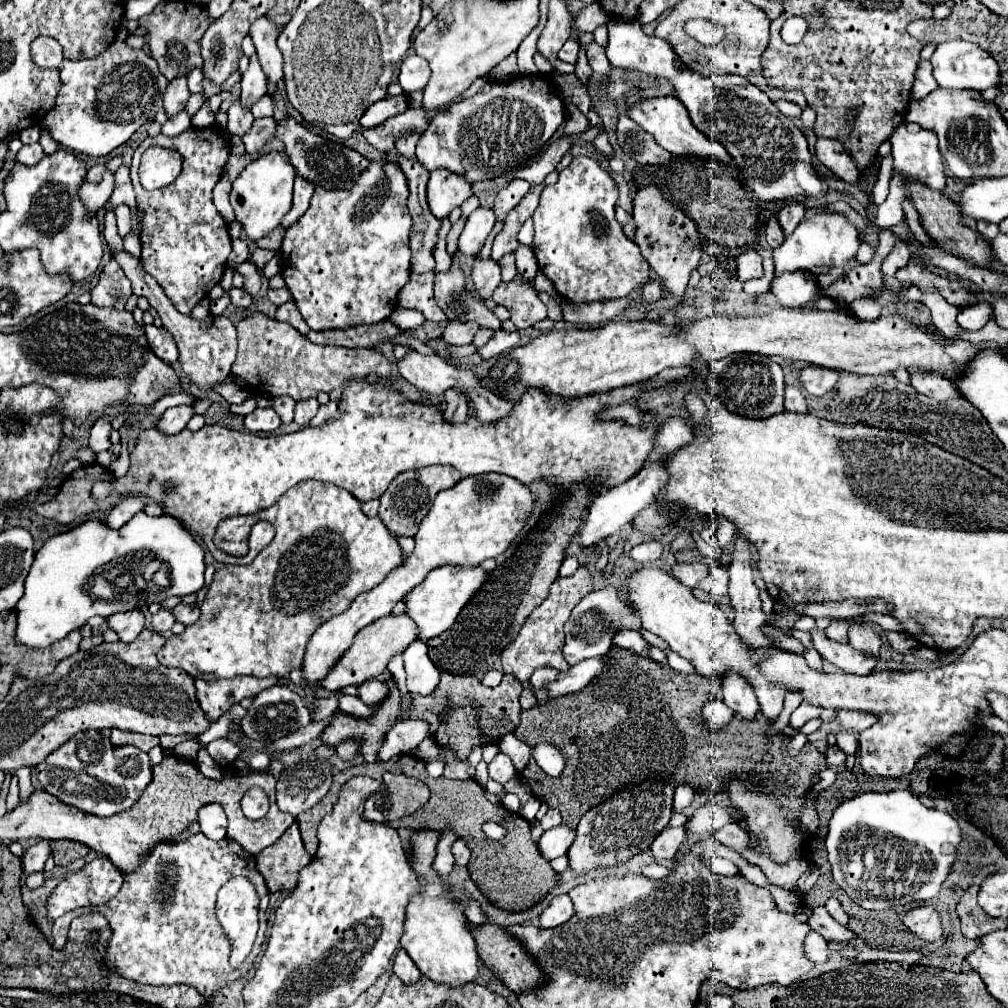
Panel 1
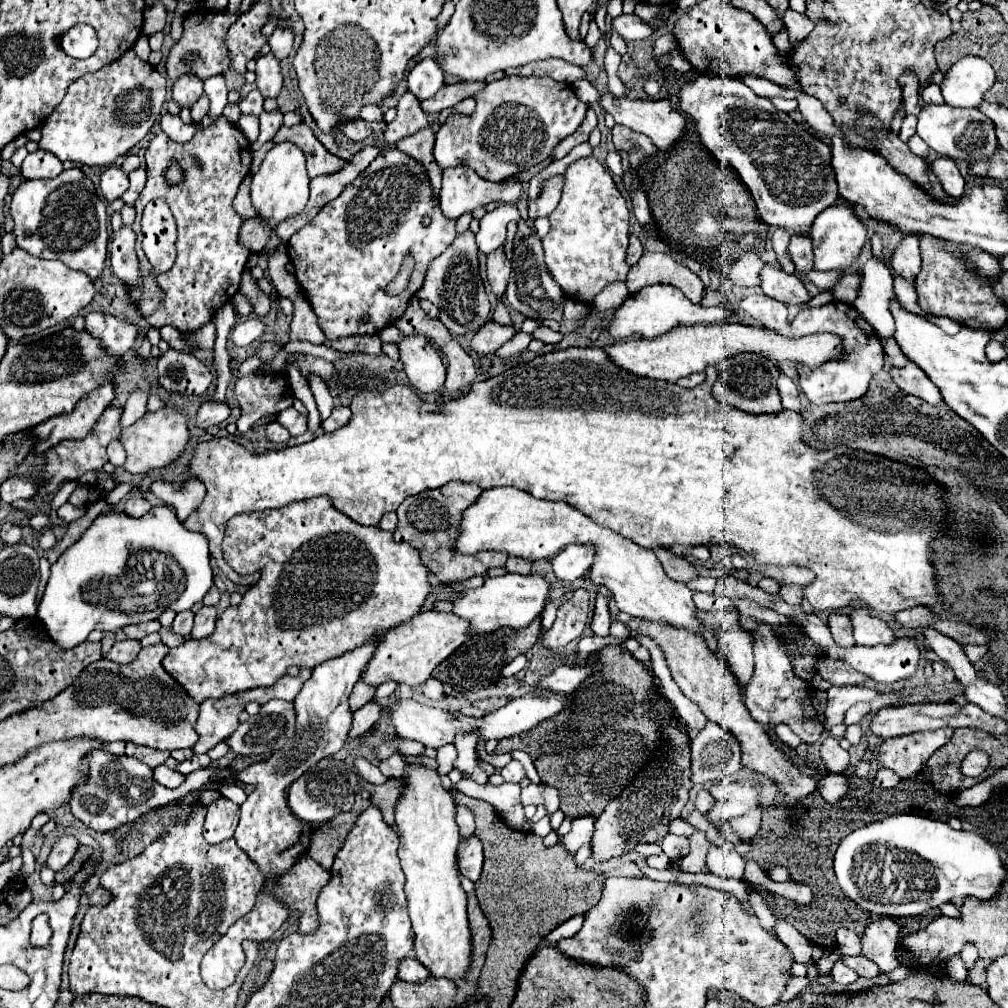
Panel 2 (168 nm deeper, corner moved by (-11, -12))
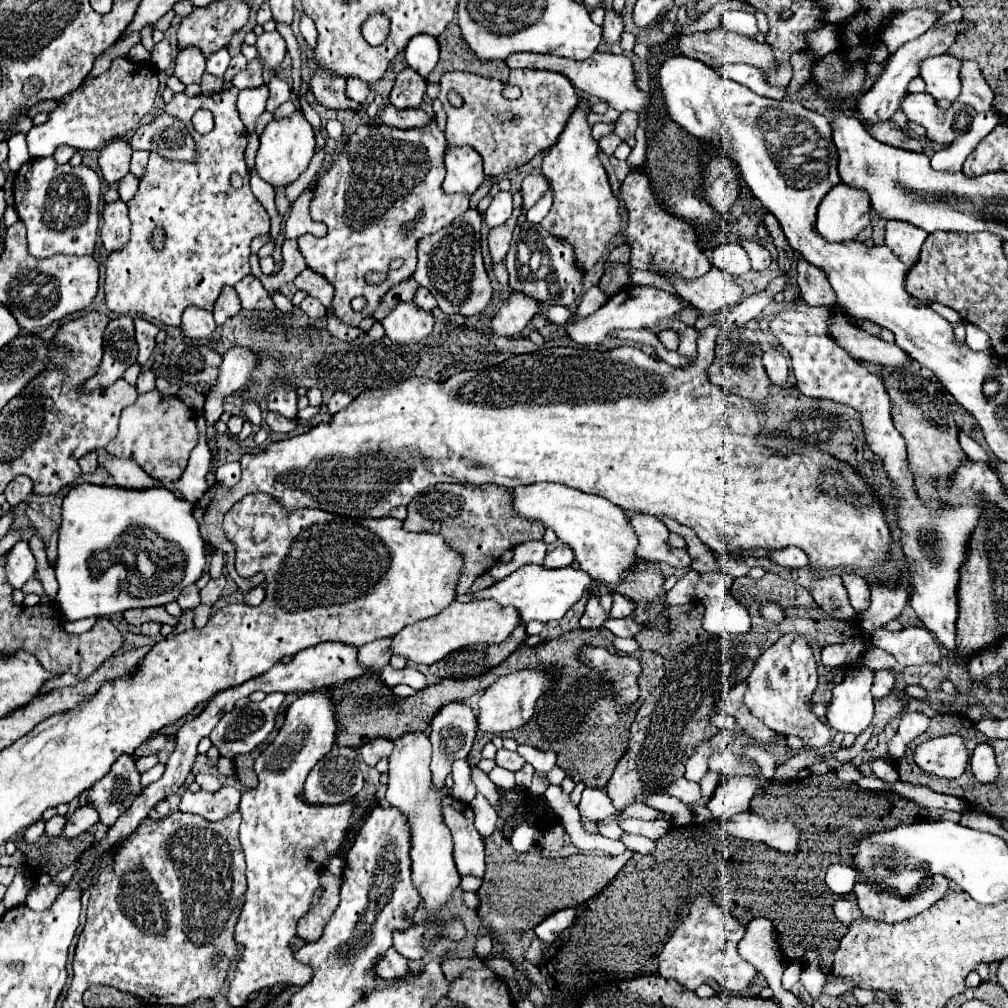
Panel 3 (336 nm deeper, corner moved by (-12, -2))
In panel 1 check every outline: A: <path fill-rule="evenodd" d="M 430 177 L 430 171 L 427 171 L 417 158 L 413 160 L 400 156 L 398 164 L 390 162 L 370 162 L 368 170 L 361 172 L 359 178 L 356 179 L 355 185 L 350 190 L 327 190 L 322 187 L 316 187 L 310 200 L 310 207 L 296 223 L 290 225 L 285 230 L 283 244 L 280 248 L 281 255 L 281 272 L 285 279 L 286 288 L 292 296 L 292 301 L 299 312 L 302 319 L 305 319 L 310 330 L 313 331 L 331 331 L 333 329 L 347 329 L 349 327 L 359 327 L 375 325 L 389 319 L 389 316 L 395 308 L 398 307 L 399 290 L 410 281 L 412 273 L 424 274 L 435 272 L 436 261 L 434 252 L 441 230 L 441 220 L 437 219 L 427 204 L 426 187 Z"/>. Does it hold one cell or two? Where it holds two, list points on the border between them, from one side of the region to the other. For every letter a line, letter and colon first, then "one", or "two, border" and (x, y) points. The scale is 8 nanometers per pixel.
A: two, border (398, 164), (408, 189), (406, 204), (411, 217), (408, 249), (409, 269), (412, 272)

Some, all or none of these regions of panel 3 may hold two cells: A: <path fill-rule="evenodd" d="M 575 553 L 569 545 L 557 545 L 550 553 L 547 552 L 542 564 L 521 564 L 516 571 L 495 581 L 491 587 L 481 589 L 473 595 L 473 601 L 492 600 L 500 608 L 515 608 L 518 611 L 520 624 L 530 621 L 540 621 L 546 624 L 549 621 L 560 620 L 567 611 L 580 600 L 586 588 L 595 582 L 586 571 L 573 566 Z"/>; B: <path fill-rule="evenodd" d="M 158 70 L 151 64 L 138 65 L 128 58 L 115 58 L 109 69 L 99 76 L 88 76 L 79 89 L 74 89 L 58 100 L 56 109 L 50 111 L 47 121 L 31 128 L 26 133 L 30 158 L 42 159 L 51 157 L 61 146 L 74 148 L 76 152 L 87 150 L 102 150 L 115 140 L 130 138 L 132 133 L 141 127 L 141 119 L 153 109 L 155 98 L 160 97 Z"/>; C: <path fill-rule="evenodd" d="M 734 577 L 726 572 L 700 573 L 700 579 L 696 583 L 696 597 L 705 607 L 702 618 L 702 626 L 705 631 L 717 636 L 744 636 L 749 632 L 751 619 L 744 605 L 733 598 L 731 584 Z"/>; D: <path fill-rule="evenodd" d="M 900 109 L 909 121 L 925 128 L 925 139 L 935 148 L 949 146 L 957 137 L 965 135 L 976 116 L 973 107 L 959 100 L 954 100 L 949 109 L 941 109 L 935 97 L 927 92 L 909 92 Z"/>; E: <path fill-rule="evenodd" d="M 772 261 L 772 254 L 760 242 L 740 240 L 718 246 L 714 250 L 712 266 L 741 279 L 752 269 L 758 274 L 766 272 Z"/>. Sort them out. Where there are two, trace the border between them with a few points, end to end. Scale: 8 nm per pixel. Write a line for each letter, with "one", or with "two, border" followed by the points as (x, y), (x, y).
A: two, border (541, 564), (549, 568), (572, 565)
B: one
C: one
D: one
E: two, border (740, 242), (740, 245), (747, 253), (752, 268)

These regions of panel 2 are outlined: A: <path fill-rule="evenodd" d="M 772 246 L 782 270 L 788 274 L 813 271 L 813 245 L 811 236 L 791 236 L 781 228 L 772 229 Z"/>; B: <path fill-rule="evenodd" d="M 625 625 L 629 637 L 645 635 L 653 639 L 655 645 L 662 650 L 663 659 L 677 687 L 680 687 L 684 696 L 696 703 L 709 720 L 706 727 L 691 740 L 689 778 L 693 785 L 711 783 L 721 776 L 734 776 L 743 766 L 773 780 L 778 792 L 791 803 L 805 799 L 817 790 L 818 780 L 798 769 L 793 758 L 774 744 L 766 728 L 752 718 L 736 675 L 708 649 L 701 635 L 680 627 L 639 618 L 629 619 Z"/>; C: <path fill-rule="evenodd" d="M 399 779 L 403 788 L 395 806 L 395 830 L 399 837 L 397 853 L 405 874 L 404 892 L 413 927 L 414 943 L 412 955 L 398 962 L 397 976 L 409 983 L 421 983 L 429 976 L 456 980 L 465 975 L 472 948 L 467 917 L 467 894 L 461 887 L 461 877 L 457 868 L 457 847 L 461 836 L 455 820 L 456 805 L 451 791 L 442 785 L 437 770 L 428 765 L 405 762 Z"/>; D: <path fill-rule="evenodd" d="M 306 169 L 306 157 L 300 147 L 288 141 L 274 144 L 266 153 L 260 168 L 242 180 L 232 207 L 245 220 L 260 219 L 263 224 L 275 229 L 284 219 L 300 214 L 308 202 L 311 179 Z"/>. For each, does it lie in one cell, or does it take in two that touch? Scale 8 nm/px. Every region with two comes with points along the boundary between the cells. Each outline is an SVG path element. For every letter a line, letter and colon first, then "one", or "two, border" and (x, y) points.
A: two, border (791, 236), (788, 243), (788, 254), (796, 272)
B: two, border (709, 721), (717, 722), (736, 739), (740, 749), (741, 766)
C: two, border (412, 955), (422, 965), (430, 975)
D: two, border (250, 175), (250, 198), (258, 218)

